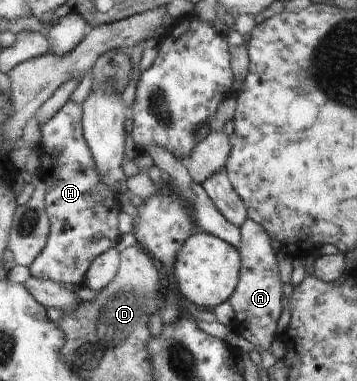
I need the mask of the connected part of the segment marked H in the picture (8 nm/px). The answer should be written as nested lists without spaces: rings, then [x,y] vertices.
[[[67,102],[40,125],[42,140],[36,149],[40,155],[36,176],[46,185],[50,232],[29,269],[35,277],[65,285],[82,285],[93,259],[111,249],[119,239],[117,213],[121,201],[99,173],[98,163],[86,143],[82,116],[82,105]]]

